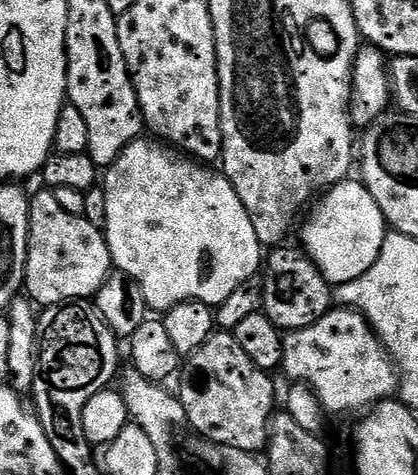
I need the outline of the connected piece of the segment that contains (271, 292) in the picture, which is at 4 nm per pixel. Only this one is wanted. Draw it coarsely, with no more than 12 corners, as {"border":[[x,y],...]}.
{"border":[[303,248],[262,261],[263,313],[281,331],[316,325],[334,286]]}

